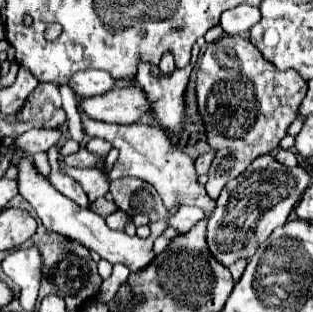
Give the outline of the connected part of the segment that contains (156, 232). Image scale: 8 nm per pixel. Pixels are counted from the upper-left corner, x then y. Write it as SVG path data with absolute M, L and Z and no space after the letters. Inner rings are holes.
M20 156L18 158L18 188L20 188L20 194L32 204L32 208L38 214L38 218L42 220L42 224L48 230L60 232L60 234L64 234L64 236L68 236L72 240L82 242L86 248L96 250L110 264L116 264L116 262L126 264L130 268L130 272L138 272L140 268L144 268L144 264L148 264L148 260L152 260L152 256L154 256L154 240L167 228L166 220L158 220L151 223L151 234L146 240L142 240L138 236L130 238L126 232L110 230L102 216L98 216L90 208L80 208L74 200L68 200L64 194L60 194L52 186L52 182L44 174L38 172L38 168L34 166L34 162L28 156Z

